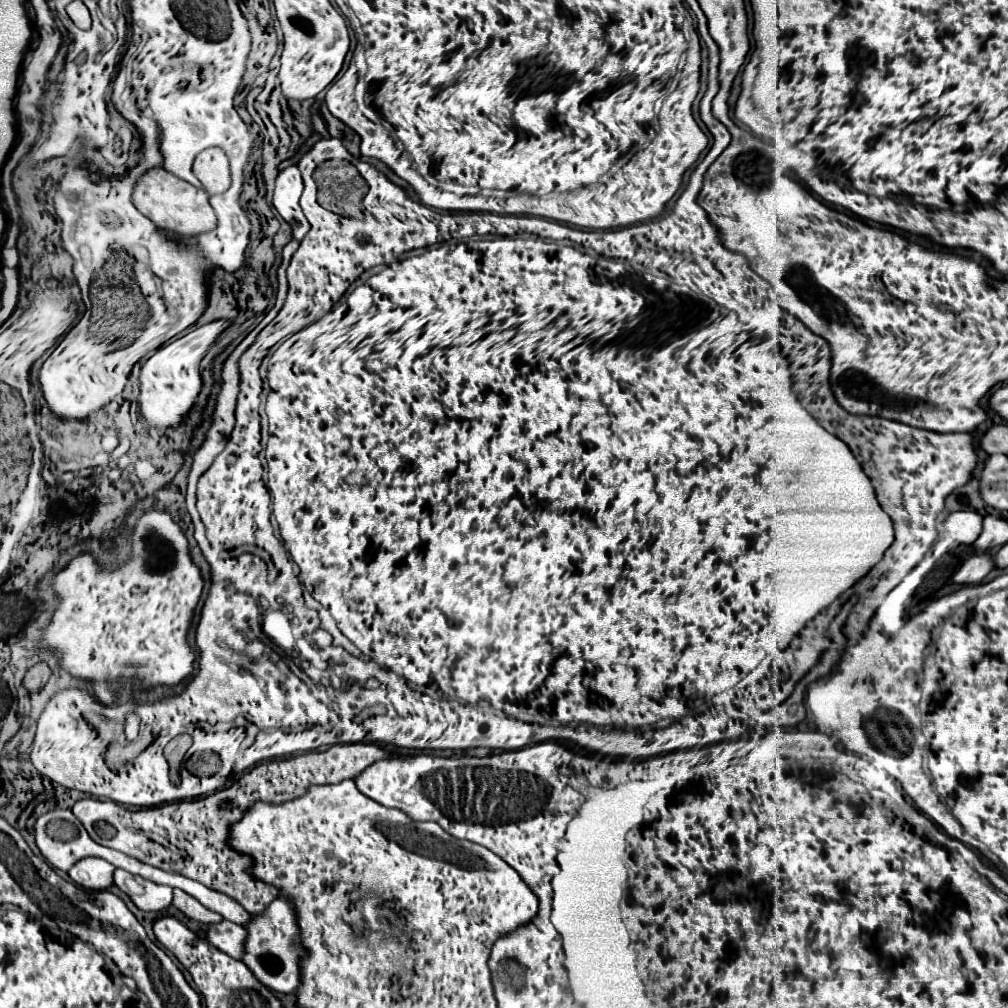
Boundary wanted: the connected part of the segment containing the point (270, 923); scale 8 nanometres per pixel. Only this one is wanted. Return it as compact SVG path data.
M275 899L261 915L251 915L251 921L243 925L247 929L247 953L243 953L243 963L267 989L277 993L293 993L301 981L299 957L303 957L303 949L295 937L299 935L299 927L295 927L297 923L293 915L295 911L291 903Z

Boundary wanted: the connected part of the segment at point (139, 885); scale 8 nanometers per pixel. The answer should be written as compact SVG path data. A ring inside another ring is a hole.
M115 869L113 883L131 897L141 911L161 911L171 905L173 889L167 885L151 883L143 877L135 877L123 869Z

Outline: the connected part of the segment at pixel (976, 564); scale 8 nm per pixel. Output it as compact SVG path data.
M975 553L971 555L951 577L951 583L957 583L957 585L975 585L975 583L981 583L981 579L991 571L995 569L995 563L991 557L983 555L983 553Z

